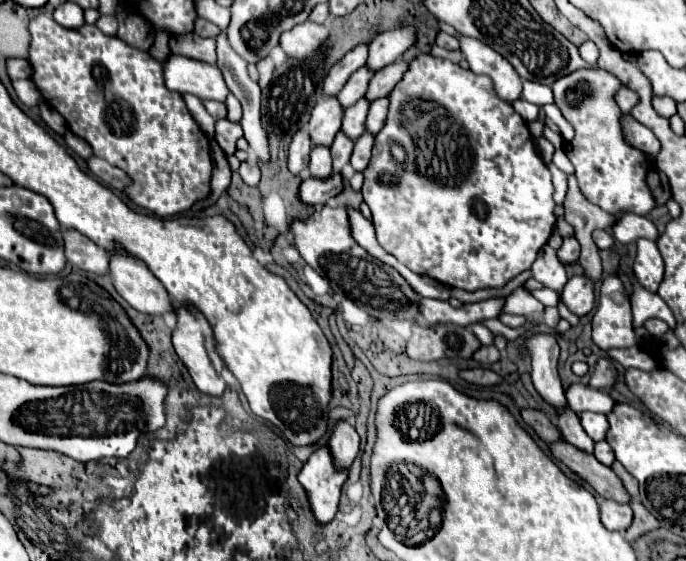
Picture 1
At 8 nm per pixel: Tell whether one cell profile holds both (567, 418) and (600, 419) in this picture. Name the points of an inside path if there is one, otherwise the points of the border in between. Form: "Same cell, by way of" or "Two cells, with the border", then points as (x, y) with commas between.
Two cells, with the border (579, 414), (583, 429), (596, 442)

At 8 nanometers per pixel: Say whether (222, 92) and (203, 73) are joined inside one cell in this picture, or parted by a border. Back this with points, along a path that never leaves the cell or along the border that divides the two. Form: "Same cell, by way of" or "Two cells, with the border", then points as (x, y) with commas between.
Same cell, by way of (217, 79)

